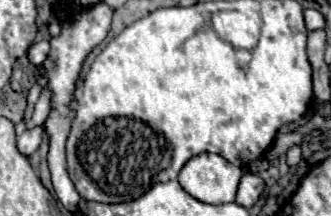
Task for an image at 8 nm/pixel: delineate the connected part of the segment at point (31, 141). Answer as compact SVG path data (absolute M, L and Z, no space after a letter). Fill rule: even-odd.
M42 127L26 129L26 131L18 137L18 149L20 149L20 153L24 153L26 157L30 157L30 155L38 149L38 145L42 143L42 133L44 133Z

